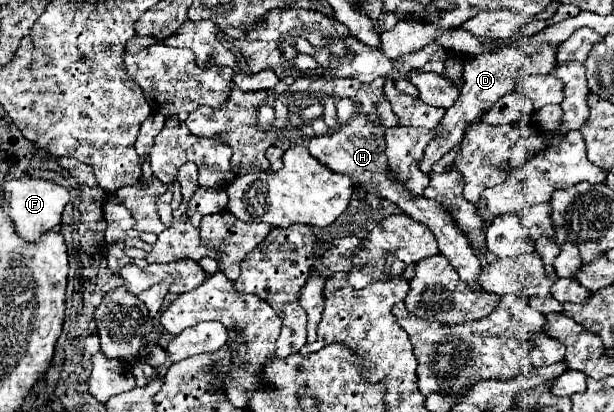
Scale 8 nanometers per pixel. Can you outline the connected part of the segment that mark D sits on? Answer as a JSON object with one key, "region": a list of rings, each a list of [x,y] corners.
{"region":[[[527,39],[523,41],[521,47],[507,45],[489,55],[479,55],[479,57],[469,59],[469,63],[465,65],[465,71],[463,71],[465,83],[461,87],[461,95],[455,101],[455,105],[451,105],[445,111],[445,117],[441,119],[445,123],[445,129],[441,131],[441,137],[433,139],[429,143],[429,147],[425,149],[425,155],[421,159],[421,171],[429,173],[433,163],[437,163],[445,153],[449,153],[453,147],[457,147],[467,129],[467,123],[481,117],[481,113],[487,111],[499,97],[513,91],[513,81],[519,75],[549,75],[555,65],[557,65],[557,45],[549,45],[549,43],[539,43],[539,45],[533,43],[531,45]]]}

